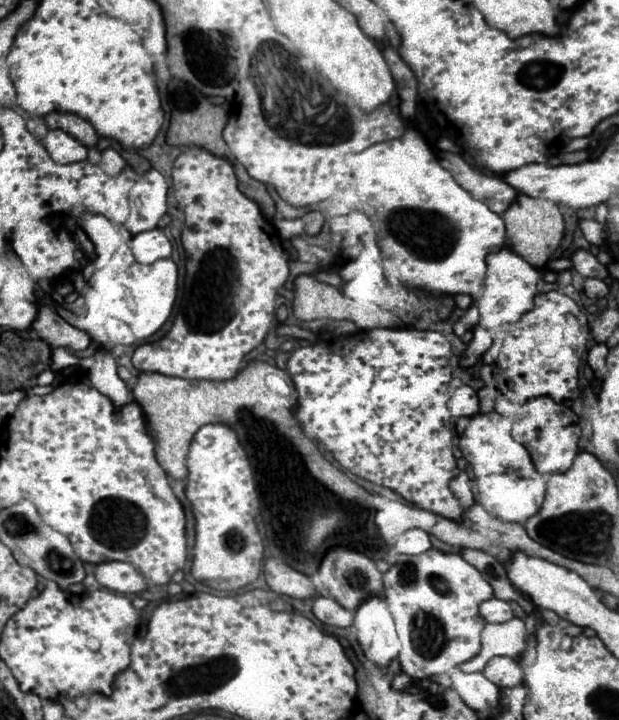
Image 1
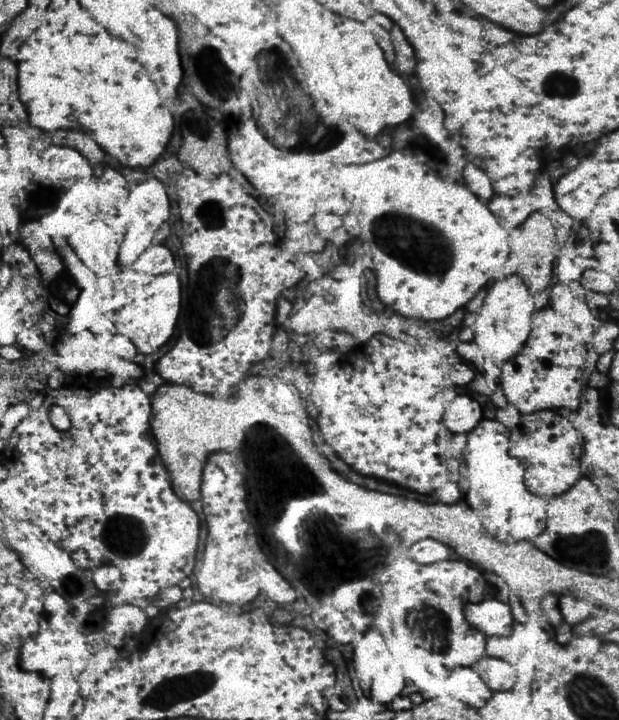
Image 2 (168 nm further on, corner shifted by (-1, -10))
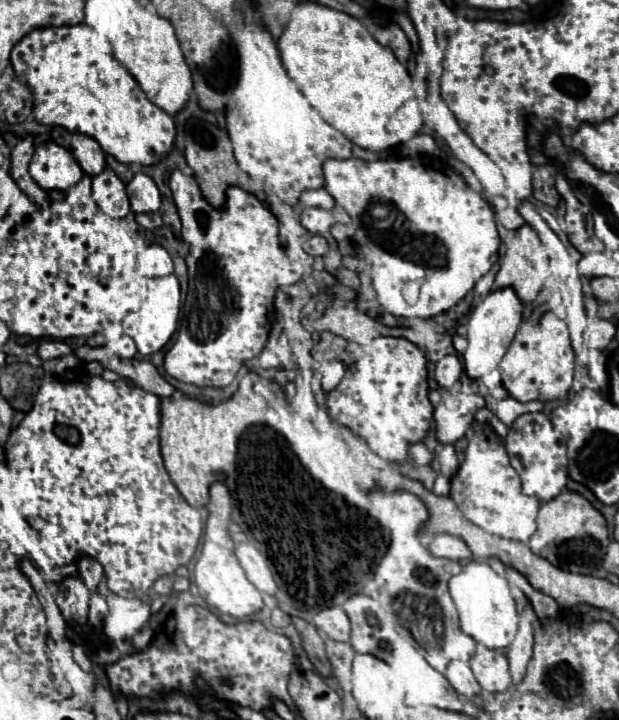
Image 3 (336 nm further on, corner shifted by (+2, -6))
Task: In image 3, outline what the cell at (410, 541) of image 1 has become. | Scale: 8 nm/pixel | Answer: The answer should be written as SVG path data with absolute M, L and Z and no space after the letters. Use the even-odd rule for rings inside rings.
M439 534L433 540L429 540L425 546L437 558L449 558L449 560L471 558L471 550L467 548L467 544L451 534Z

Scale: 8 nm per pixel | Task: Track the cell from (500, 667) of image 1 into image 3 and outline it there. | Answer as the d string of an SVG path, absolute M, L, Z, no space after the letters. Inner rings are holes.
M477 646L477 652L469 660L469 664L477 682L487 692L501 692L511 682L507 658L497 650Z

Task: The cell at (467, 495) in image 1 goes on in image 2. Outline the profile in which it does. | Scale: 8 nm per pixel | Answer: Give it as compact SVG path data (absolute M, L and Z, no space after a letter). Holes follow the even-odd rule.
M446 482L440 490L438 490L438 498L440 502L444 504L456 504L462 500L462 492L460 492L460 486L456 482Z

